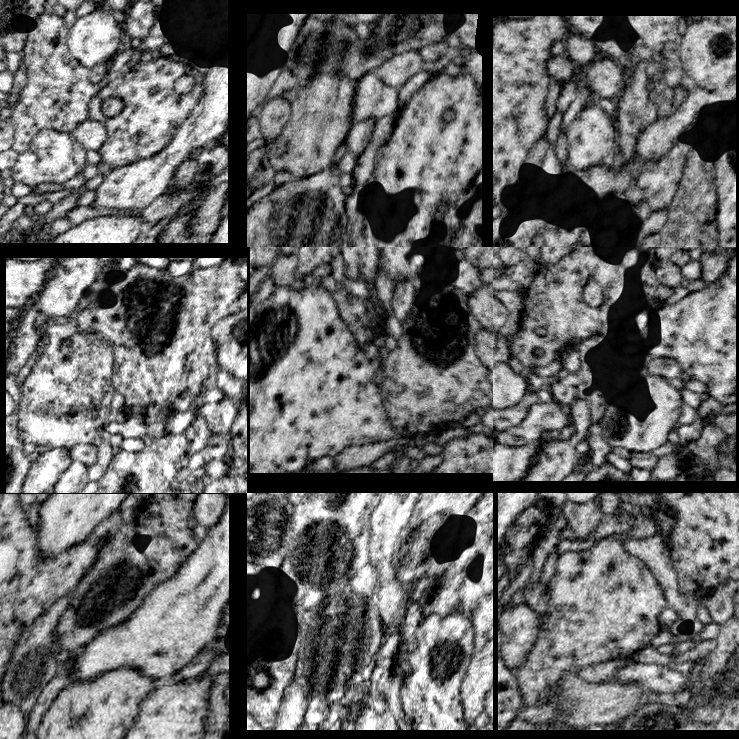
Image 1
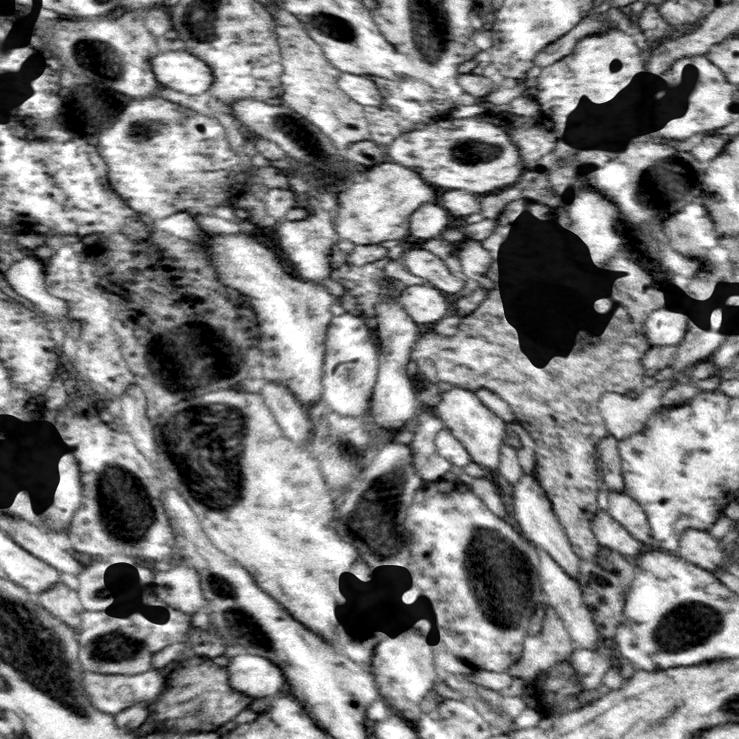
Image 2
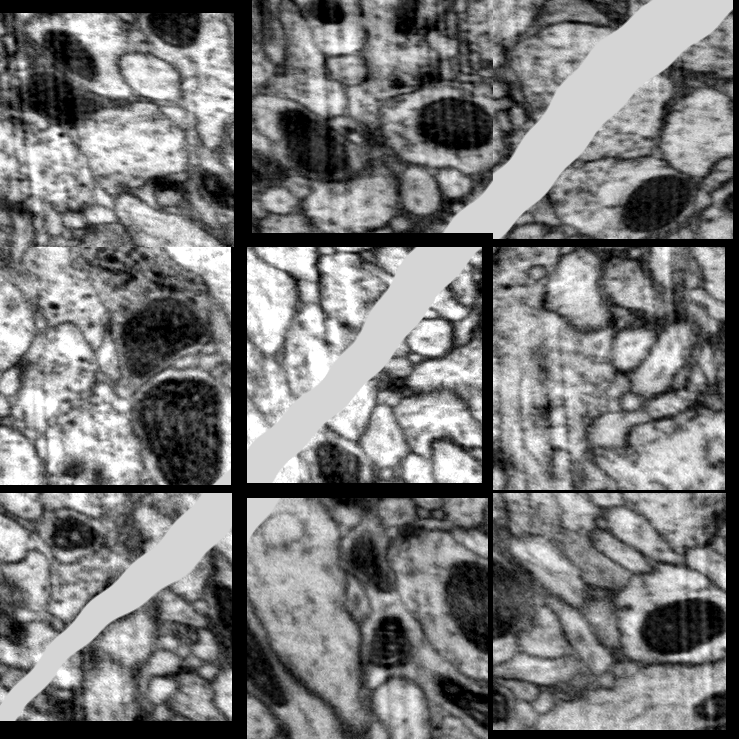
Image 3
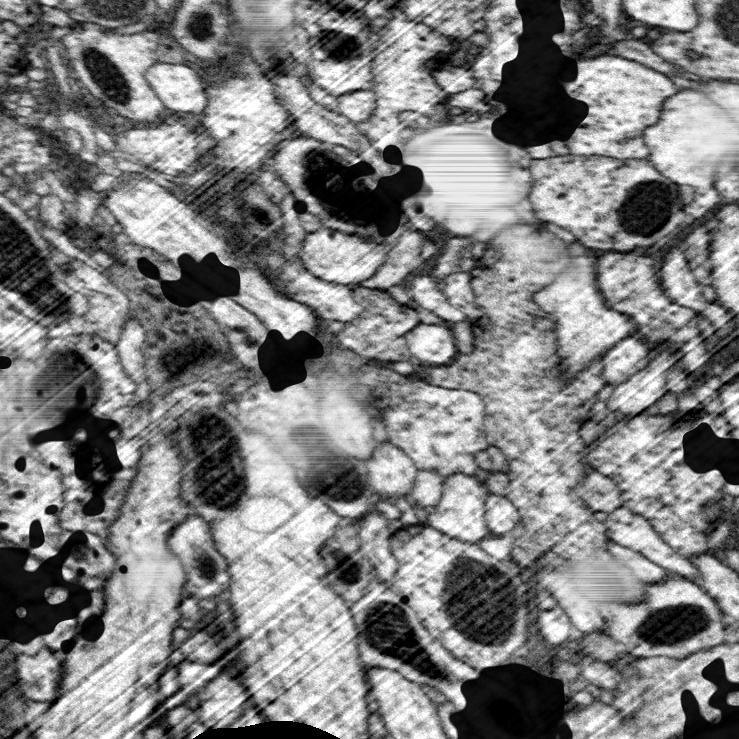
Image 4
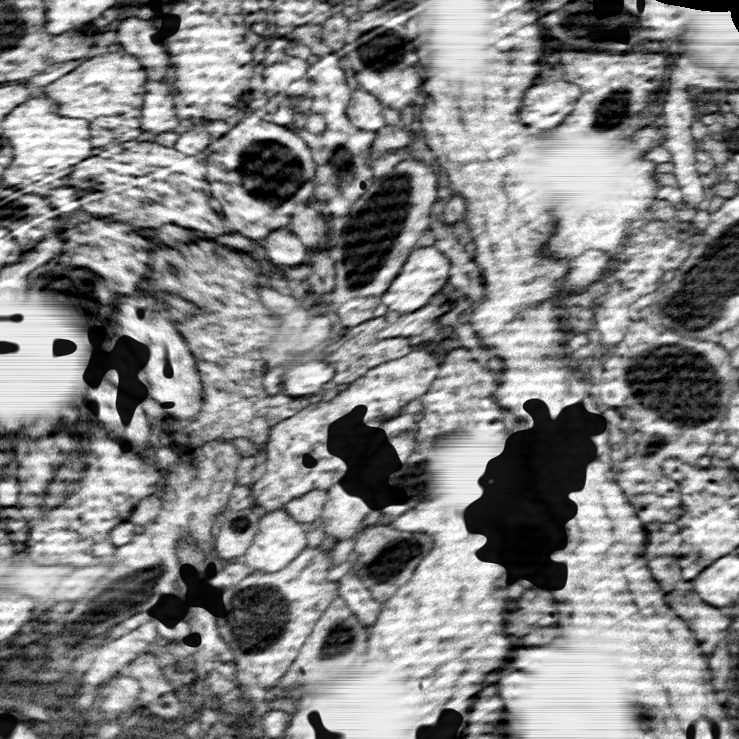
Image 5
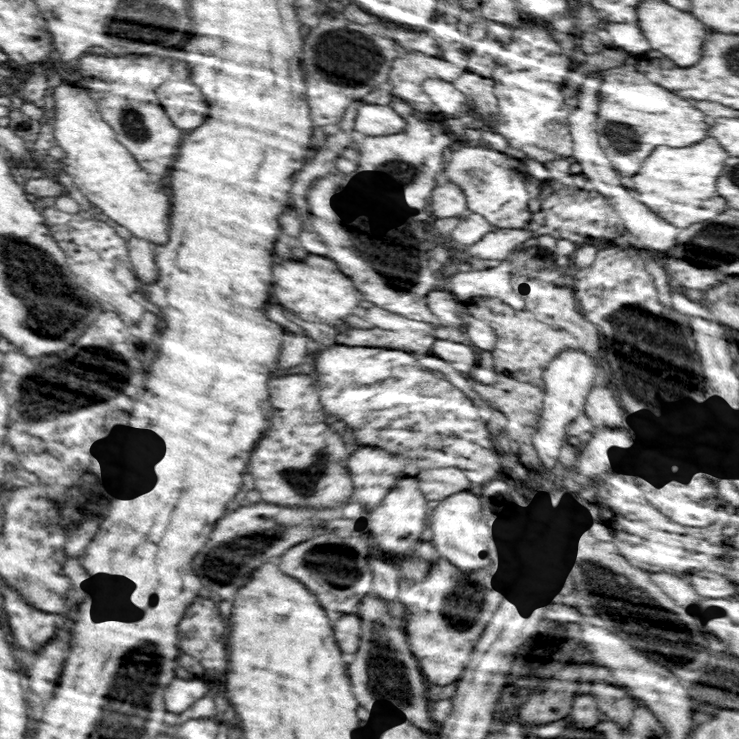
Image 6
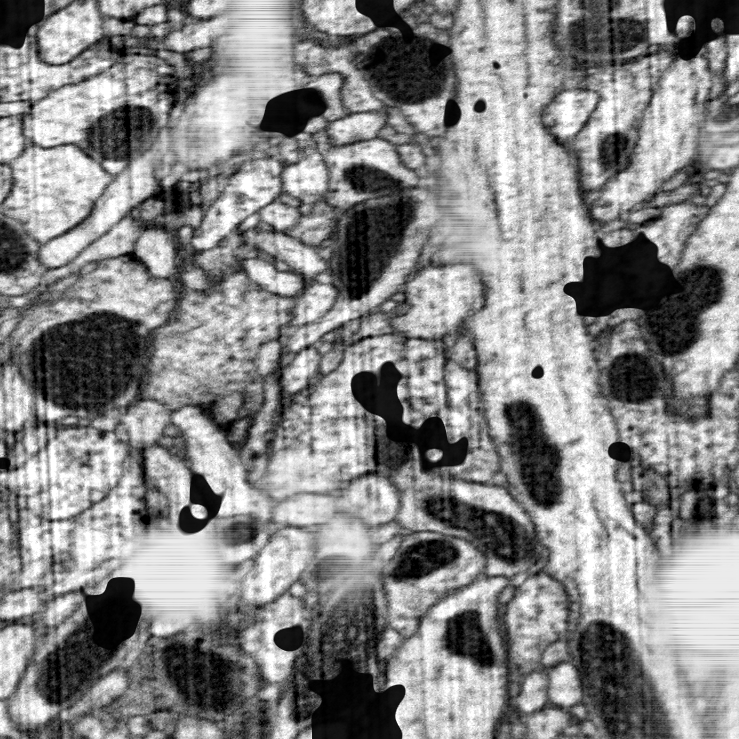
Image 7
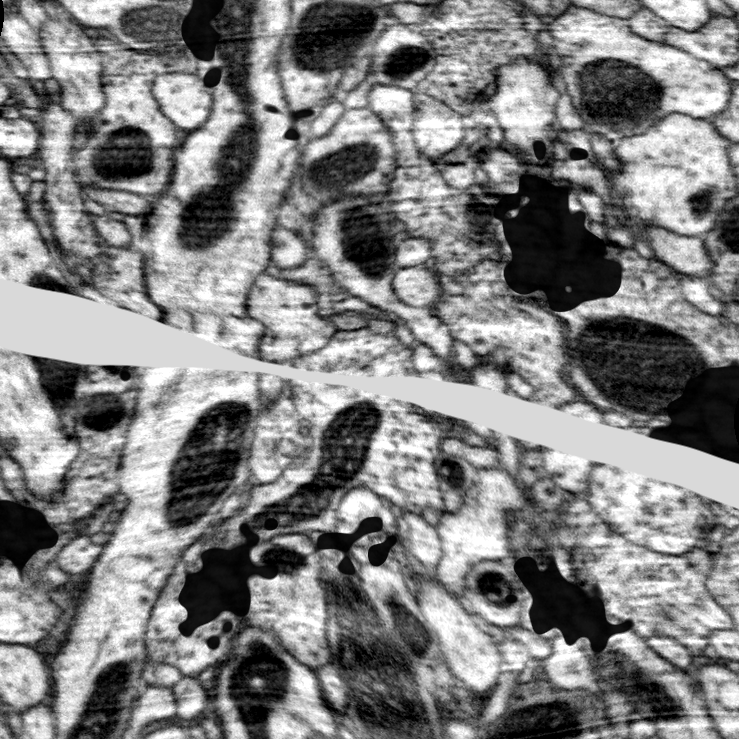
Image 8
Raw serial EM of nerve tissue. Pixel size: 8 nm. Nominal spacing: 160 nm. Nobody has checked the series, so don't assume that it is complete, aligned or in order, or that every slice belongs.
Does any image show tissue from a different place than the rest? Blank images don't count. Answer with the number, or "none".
1

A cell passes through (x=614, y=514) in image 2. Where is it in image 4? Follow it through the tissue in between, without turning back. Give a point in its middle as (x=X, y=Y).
(x=625, y=527)

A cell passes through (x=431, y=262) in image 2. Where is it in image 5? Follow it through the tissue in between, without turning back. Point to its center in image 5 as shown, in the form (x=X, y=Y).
(x=319, y=328)

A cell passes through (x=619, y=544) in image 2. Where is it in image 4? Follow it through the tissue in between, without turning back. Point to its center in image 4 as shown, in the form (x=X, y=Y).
(x=647, y=572)

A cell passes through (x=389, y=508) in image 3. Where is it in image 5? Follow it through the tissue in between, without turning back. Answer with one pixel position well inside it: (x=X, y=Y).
(x=357, y=598)

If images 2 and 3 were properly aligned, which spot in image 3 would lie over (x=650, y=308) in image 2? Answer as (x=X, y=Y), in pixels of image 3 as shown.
(x=631, y=318)

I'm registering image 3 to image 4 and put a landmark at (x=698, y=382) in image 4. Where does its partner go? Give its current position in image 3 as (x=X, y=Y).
(x=695, y=389)

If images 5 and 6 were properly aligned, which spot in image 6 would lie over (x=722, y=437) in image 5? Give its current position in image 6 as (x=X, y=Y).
(x=12, y=438)

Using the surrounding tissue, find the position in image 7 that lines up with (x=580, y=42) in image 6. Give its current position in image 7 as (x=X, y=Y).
(x=168, y=29)

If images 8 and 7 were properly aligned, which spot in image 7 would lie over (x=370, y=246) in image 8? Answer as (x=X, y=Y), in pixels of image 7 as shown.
(x=368, y=261)

